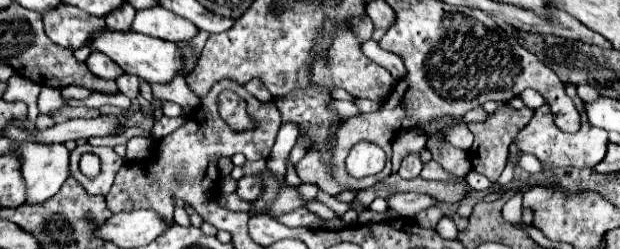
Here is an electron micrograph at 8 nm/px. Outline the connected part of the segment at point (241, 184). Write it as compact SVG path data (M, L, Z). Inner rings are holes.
M258 175L242 177L242 179L238 181L238 191L236 191L236 193L238 193L242 199L246 199L246 201L254 201L256 197L260 197L260 193L262 193L262 189L264 189L262 183L264 183L264 181L260 181Z

